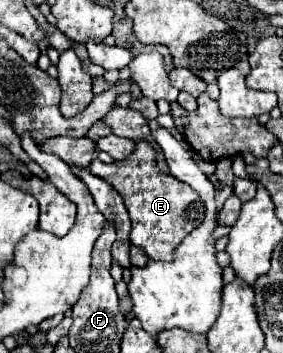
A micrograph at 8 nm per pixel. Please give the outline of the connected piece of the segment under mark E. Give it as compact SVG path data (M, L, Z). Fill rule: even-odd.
M136 141L136 147L132 155L128 155L128 159L114 163L102 163L96 159L90 163L88 169L96 177L110 183L122 195L124 205L132 219L130 243L140 247L150 259L160 259L160 261L172 259L172 253L180 245L180 241L204 219L204 205L198 199L198 195L182 181L158 169L154 149L146 141ZM196 201L198 201L198 213L188 213L188 207Z

